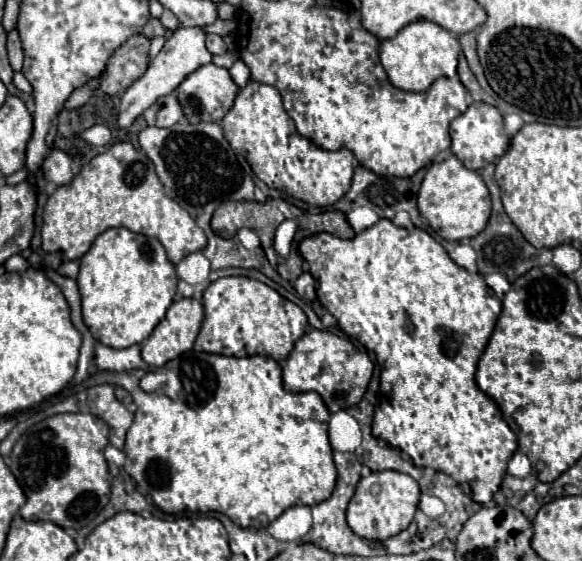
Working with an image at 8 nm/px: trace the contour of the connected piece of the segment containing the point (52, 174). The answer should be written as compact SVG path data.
M53 149L47 159L43 161L43 177L49 183L55 185L67 185L73 179L73 171L71 171L71 159L63 153Z

